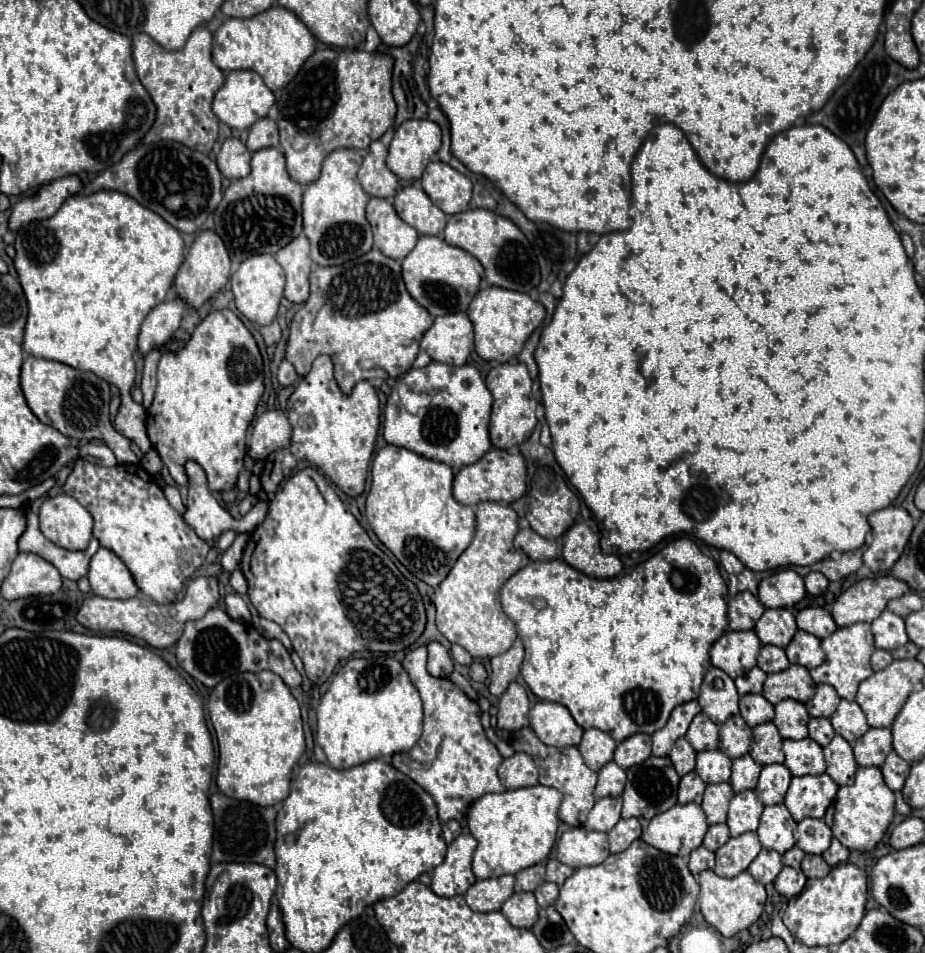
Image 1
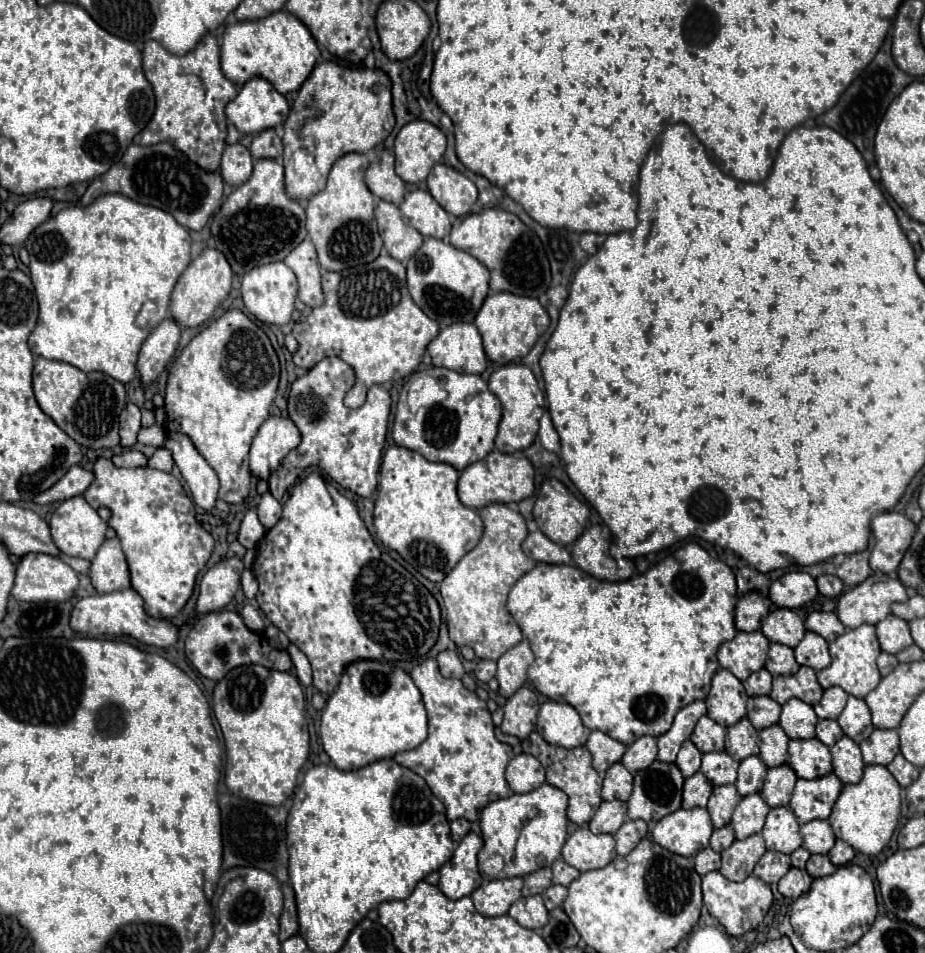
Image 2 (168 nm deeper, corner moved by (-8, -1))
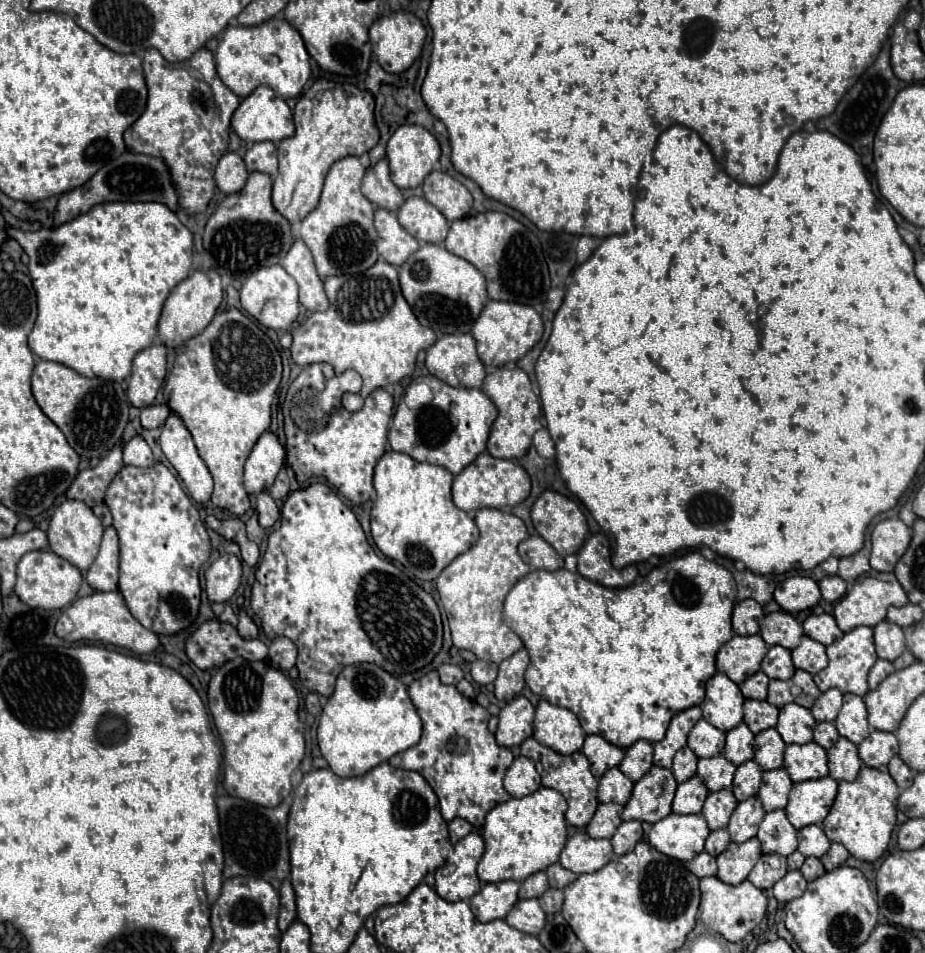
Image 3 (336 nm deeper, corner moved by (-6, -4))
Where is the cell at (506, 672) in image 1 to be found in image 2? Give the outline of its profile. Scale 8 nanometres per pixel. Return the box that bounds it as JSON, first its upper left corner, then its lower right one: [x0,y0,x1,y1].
[497,638,533,698]

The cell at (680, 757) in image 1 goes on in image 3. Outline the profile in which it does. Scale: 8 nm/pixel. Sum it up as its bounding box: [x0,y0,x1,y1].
[673,747,697,783]

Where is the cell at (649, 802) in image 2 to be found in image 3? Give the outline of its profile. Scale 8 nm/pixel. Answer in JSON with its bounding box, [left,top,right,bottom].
[623,767,677,823]

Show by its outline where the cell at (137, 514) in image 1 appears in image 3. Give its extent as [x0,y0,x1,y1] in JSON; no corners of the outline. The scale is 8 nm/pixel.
[105,463,211,635]

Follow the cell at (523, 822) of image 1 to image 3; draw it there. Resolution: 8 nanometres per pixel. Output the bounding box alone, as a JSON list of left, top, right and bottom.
[477,787,567,883]

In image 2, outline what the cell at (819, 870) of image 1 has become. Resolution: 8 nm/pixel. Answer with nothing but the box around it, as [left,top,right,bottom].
[807,854,835,878]

